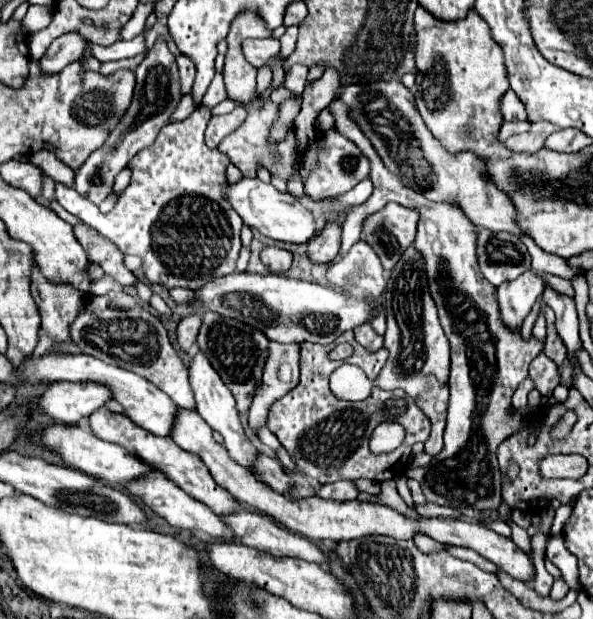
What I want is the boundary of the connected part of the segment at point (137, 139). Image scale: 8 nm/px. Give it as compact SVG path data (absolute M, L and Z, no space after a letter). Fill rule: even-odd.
M160 39L154 43L154 47L146 53L144 61L136 67L136 87L134 97L130 103L130 109L122 115L122 121L116 125L116 129L110 131L110 137L104 141L102 147L98 147L76 171L74 189L90 199L92 203L100 205L110 193L114 185L114 177L128 165L128 161L144 147L152 145L158 131L168 123L172 111L176 109L180 101L180 81L178 81L178 67L174 55L168 53L166 43Z

